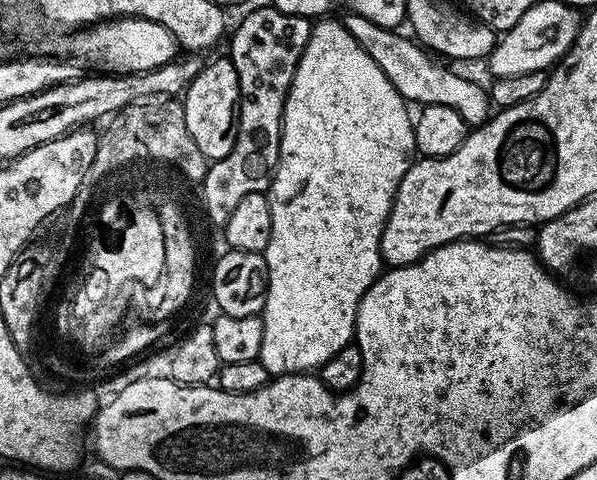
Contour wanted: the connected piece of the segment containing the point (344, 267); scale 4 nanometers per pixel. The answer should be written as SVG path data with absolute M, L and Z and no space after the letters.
M326 17L313 24L307 47L295 67L295 75L292 77L290 92L287 93L283 109L278 167L274 171L268 190L272 209L272 237L264 252L268 265L268 293L266 307L261 313L264 341L260 341L257 360L262 363L270 377L313 372L315 369L322 368L324 361L328 361L328 357L336 357L340 349L351 346L358 303L384 270L380 241L384 233L384 225L388 221L388 213L392 209L392 201L396 197L396 189L400 189L400 181L404 181L404 173L408 173L408 169L416 162L416 137L411 108L402 95L396 93L392 81L384 77L384 69L380 69L380 65L376 65L376 61L372 61L372 57L364 53L364 49L360 47L360 41L356 41L356 37L348 33L345 22L338 20L337 23L330 18L334 17Z

